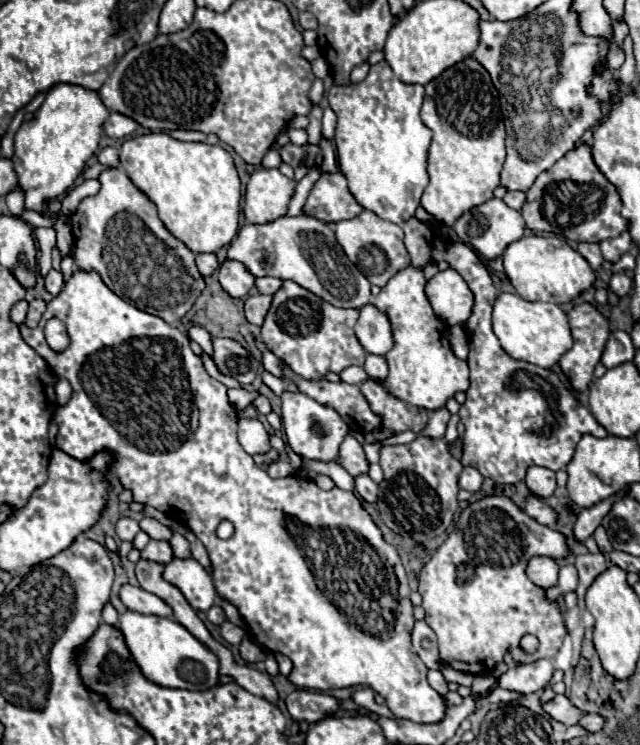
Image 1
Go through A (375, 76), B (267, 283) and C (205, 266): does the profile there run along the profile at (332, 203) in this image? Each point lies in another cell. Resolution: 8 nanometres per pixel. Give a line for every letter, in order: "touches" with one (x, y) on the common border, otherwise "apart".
A: touches (350, 191)
B: apart
C: apart

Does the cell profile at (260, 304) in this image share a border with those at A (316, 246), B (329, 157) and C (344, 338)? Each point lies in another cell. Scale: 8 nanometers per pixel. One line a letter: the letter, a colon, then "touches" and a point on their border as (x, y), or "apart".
A: apart
B: apart
C: touches (267, 310)

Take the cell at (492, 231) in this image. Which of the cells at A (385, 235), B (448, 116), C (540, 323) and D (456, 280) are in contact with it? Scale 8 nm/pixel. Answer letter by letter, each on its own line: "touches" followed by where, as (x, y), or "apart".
A: apart
B: touches (470, 209)
C: apart
D: apart

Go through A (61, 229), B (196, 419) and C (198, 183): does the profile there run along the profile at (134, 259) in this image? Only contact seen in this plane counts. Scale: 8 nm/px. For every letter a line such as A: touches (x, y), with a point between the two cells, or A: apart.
A: touches (70, 229)
B: touches (123, 298)
C: touches (157, 211)

